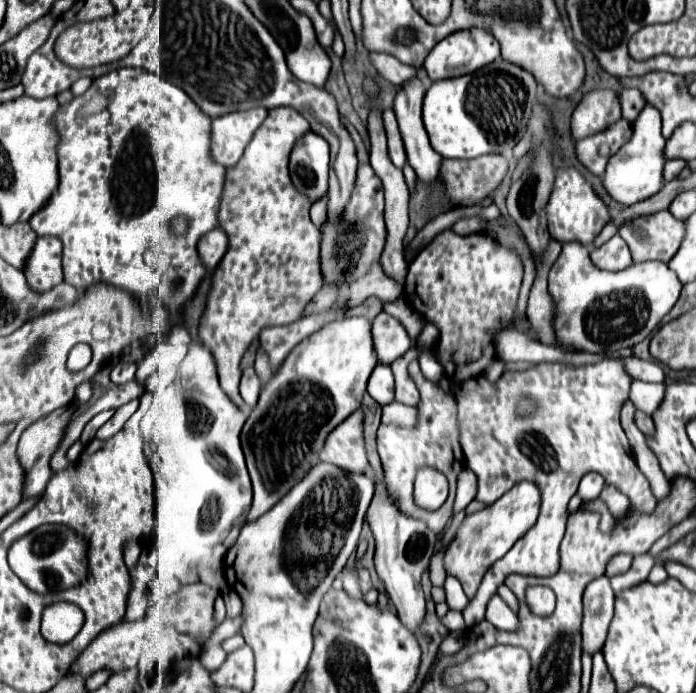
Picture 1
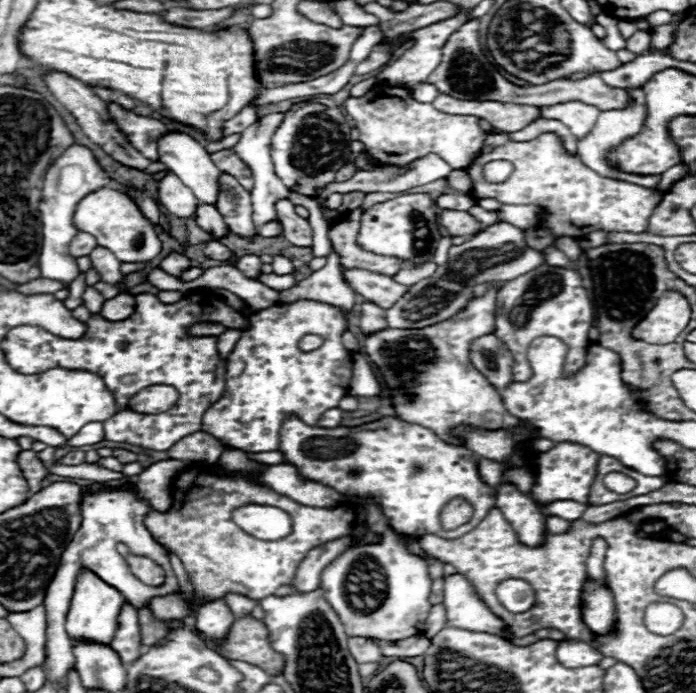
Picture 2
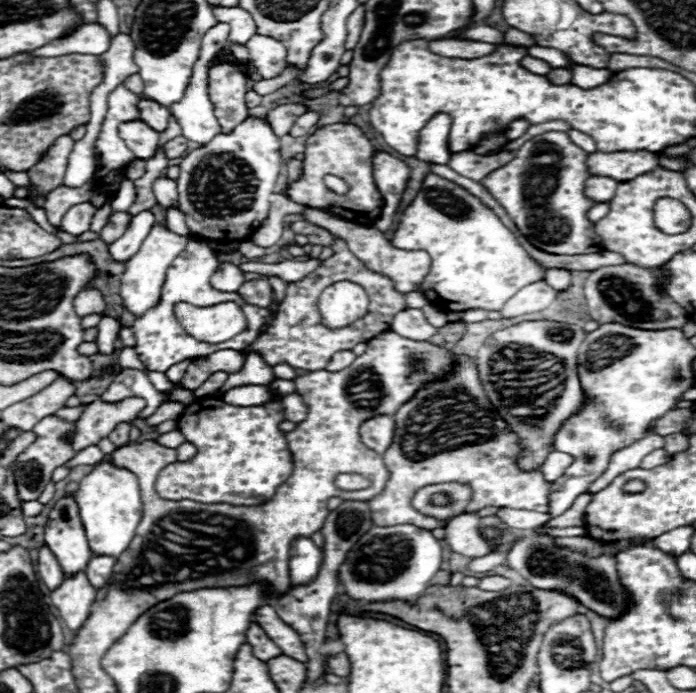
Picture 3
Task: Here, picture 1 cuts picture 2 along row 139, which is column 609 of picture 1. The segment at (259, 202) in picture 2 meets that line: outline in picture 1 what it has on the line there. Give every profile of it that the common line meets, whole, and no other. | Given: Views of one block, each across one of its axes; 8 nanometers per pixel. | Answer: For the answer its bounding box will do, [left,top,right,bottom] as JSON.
[590,234,632,272]

